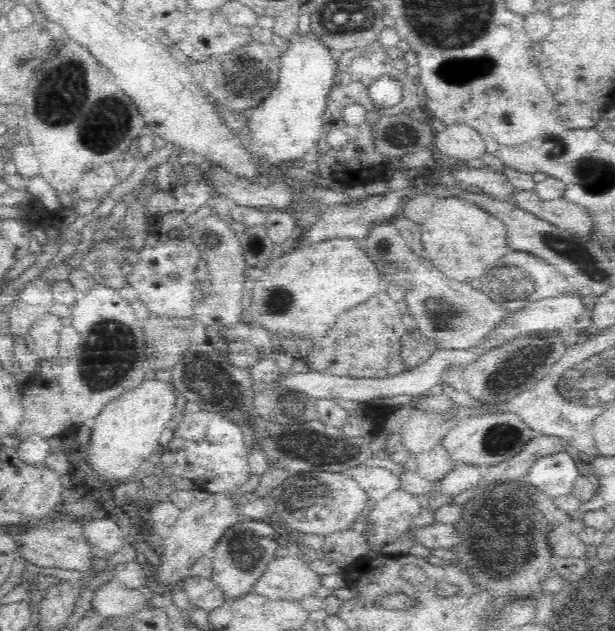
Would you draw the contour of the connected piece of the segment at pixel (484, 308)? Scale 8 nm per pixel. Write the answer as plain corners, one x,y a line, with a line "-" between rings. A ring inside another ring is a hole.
382,222
370,232
362,241
365,243
368,253
374,253
376,259
396,261
400,269
408,271
408,279
414,283
414,291
406,295
408,311
420,325
420,331
436,343
439,349
469,349
477,347
484,339
494,331
494,327
511,315
511,312
502,308
498,301
492,301
484,289
472,289
466,283
450,281
446,279
438,269
432,267
432,263
424,263
422,257
414,255
406,240
400,235
392,223

